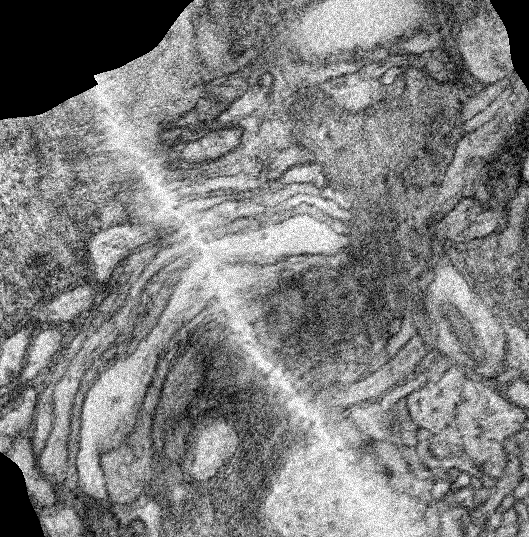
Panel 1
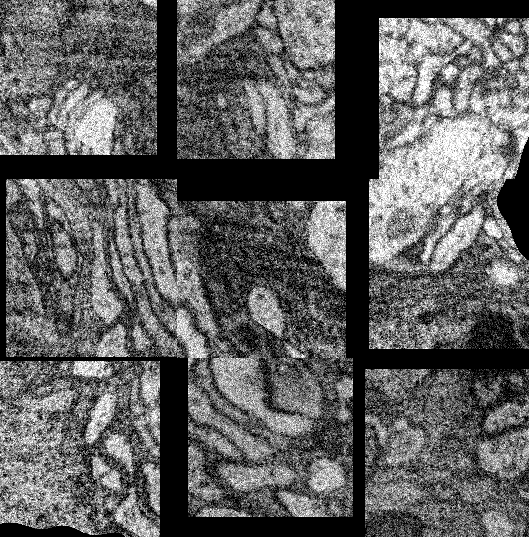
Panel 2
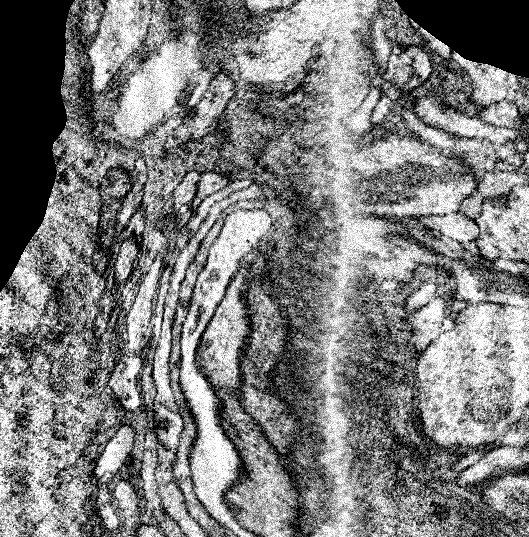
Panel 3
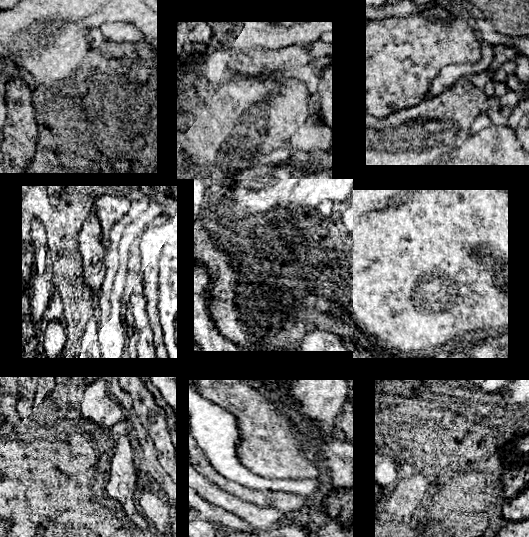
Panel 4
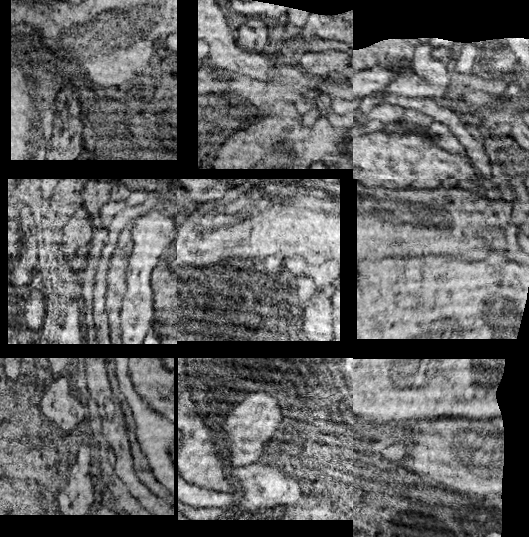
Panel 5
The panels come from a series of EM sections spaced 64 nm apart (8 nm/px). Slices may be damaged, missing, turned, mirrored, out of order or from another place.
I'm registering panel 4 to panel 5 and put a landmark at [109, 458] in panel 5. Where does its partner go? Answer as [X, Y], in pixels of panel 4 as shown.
[148, 450]

